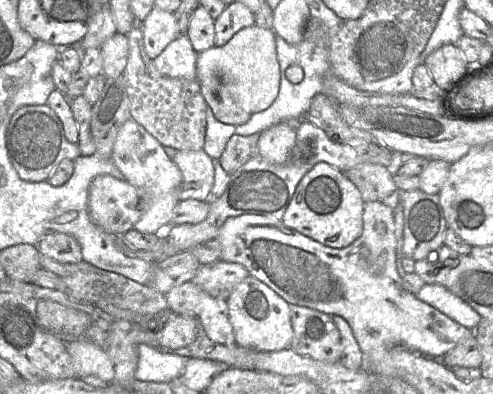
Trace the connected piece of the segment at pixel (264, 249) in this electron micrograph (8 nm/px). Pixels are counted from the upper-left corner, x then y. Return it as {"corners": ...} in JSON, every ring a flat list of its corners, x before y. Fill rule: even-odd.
{"corners":[[380,202,364,203,362,234,351,245,342,249,320,244,286,227,281,220,253,214,228,218,216,240,222,249,221,261,243,265,250,276,267,285,289,305,343,317,351,327,364,357,369,357,378,348,403,346,423,356,441,359,456,345,475,336,474,330,453,321,404,288,396,268,394,209]]}

